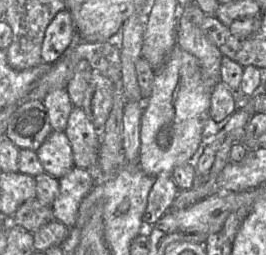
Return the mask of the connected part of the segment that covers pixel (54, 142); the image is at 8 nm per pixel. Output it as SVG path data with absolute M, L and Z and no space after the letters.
M53 130L36 154L45 173L56 179L64 177L75 167L72 147L64 132Z

